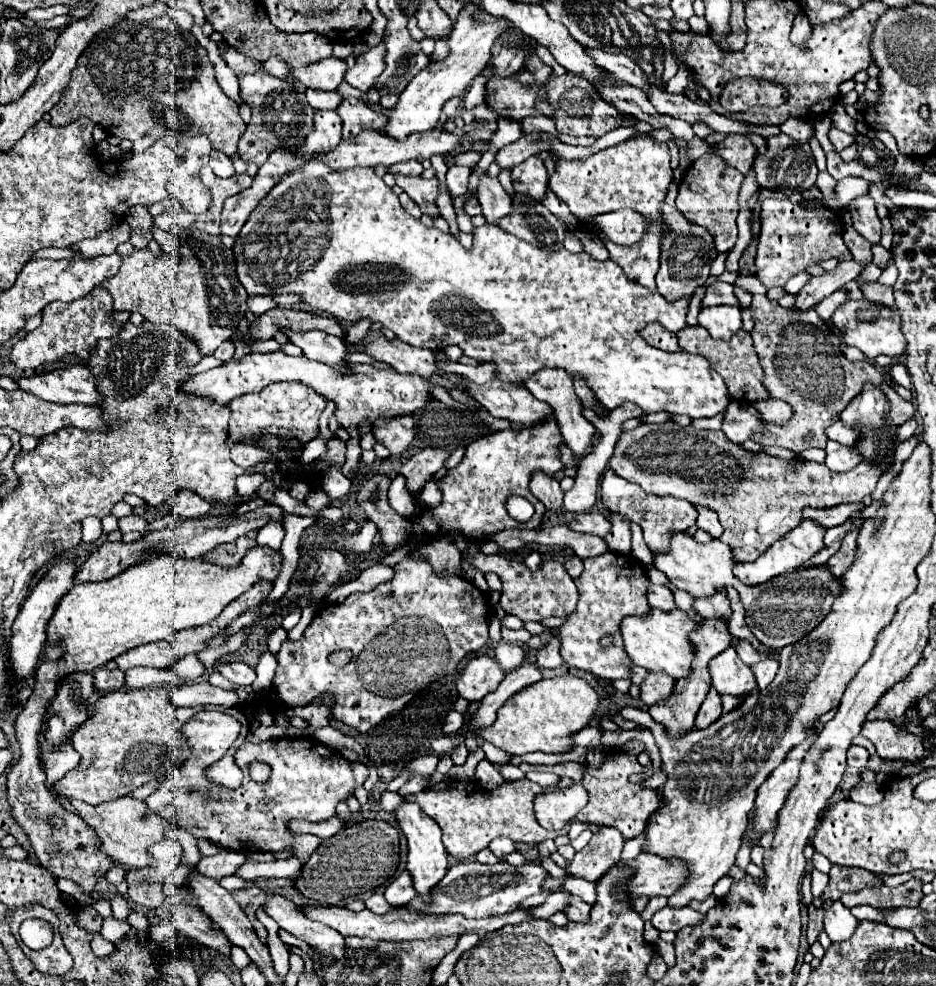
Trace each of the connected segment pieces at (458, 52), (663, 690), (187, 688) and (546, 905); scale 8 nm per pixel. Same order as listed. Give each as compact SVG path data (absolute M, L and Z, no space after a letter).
M468 4L462 8L458 20L454 22L454 28L448 38L450 54L444 60L432 60L426 68L422 68L412 82L406 86L402 96L398 98L398 104L394 106L392 116L388 118L388 124L382 128L382 132L394 140L404 140L406 136L414 132L432 130L440 118L442 106L456 96L462 96L466 88L472 84L472 80L486 68L490 60L490 46L498 38L498 30L506 30L506 24L502 20L494 24L484 24L472 18L476 12L476 6Z
M648 672L648 676L640 684L640 700L646 706L652 706L654 702L660 702L662 698L668 698L670 690L674 690L674 680L668 674Z
M198 683L172 688L169 693L170 702L174 706L198 706L198 704L220 704L220 706L236 706L238 696L232 690L222 690L210 683Z
M562 890L562 892L554 892L554 894L550 894L540 906L534 906L534 908L530 908L528 912L530 912L530 916L534 918L542 918L542 920L548 920L554 912L558 912L562 906L566 906L566 892Z

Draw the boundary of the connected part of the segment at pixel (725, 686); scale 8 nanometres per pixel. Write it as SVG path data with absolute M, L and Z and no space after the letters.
M730 646L722 654L710 660L708 664L712 686L720 694L730 694L730 696L748 696L750 692L756 690L754 674L750 666L746 666L736 650Z

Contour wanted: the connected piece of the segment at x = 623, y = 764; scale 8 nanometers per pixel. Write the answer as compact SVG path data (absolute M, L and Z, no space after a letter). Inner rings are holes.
M618 748L608 750L604 764L600 768L590 768L586 766L586 772L582 776L582 784L588 792L588 804L578 812L578 822L590 822L596 826L614 826L616 830L622 832L624 840L636 838L638 834L644 832L648 818L662 808L664 800L662 796L652 790L646 788L644 782L638 782L636 786L628 780L632 774L642 774L644 768L638 764L634 754L626 754ZM626 792L626 794L624 794Z

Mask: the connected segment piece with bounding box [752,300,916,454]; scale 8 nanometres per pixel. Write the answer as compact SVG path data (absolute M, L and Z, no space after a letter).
M768 300L768 306L754 306L752 318L756 322L752 340L760 366L764 368L764 386L770 398L784 400L792 406L792 418L786 424L764 422L764 432L756 434L754 442L764 446L782 446L796 454L808 448L826 448L828 436L824 430L840 418L842 410L862 392L866 382L878 386L890 402L884 424L902 426L914 418L914 404L900 398L874 364L850 362L844 358L840 350L840 334L822 322L816 310L798 312L792 308L782 308L776 300Z

